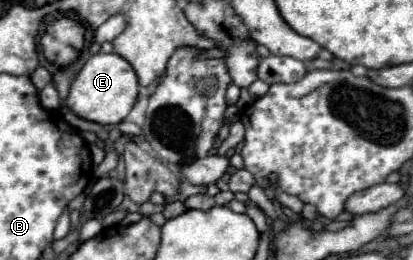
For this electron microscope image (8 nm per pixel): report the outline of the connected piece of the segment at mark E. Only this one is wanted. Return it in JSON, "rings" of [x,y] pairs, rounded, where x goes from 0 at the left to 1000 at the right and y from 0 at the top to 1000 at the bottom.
{"rings":[[[232,204],[184,281],[179,312],[169,319],[169,358],[155,404],[199,458],[242,481],[286,481],[329,404],[329,373],[334,373],[334,304],[315,242],[281,204]]]}

